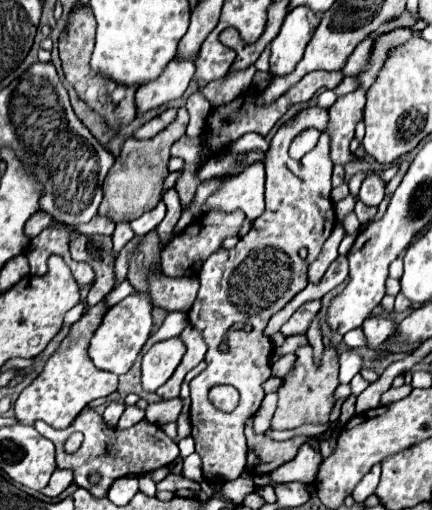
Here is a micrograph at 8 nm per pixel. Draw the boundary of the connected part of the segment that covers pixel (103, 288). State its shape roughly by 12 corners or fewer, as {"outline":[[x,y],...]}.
{"outline":[[74,236],[74,260],[88,262],[96,284],[86,310],[116,288],[110,236]]}

